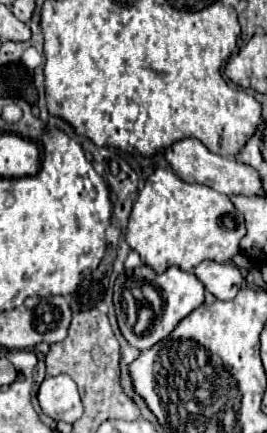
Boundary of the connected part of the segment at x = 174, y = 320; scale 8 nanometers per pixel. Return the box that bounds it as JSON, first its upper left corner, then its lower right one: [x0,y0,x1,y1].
[123,265,203,351]

